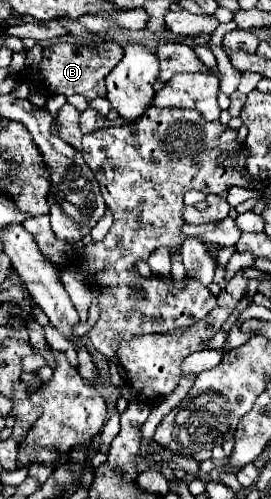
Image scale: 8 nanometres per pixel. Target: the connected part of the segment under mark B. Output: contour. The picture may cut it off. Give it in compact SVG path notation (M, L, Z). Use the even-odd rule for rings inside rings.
M113 39L97 41L95 45L77 45L69 41L57 41L43 47L43 59L37 67L27 67L23 73L17 73L19 81L35 85L45 95L65 95L71 97L75 93L83 95L87 101L97 97L107 97L105 77L107 73L121 61L123 49Z

